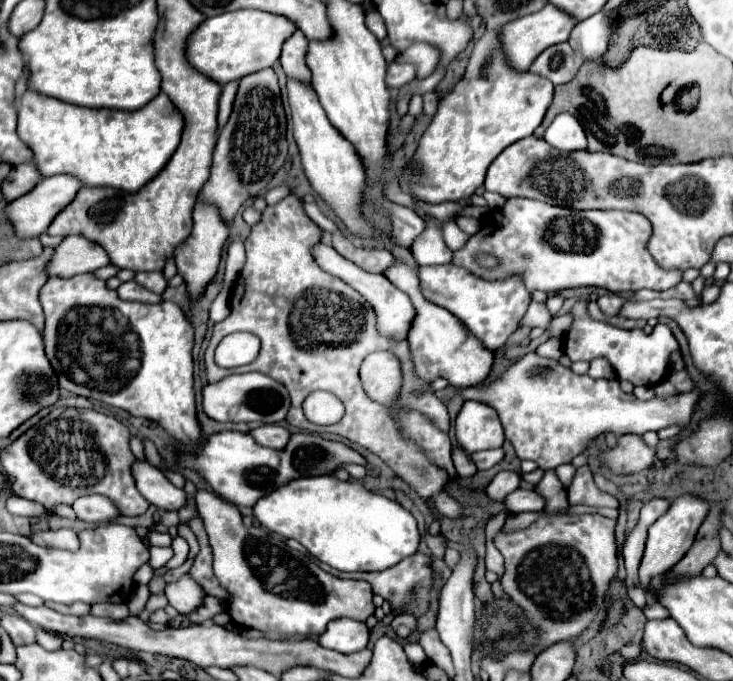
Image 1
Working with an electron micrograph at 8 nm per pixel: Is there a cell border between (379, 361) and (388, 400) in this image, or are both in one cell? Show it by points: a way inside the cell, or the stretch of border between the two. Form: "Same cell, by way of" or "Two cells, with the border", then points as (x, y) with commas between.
Same cell, by way of (382, 381)

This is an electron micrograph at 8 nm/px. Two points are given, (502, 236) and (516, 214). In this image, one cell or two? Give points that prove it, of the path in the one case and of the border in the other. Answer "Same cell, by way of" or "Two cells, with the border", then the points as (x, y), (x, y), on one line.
Same cell, by way of (513, 225)

